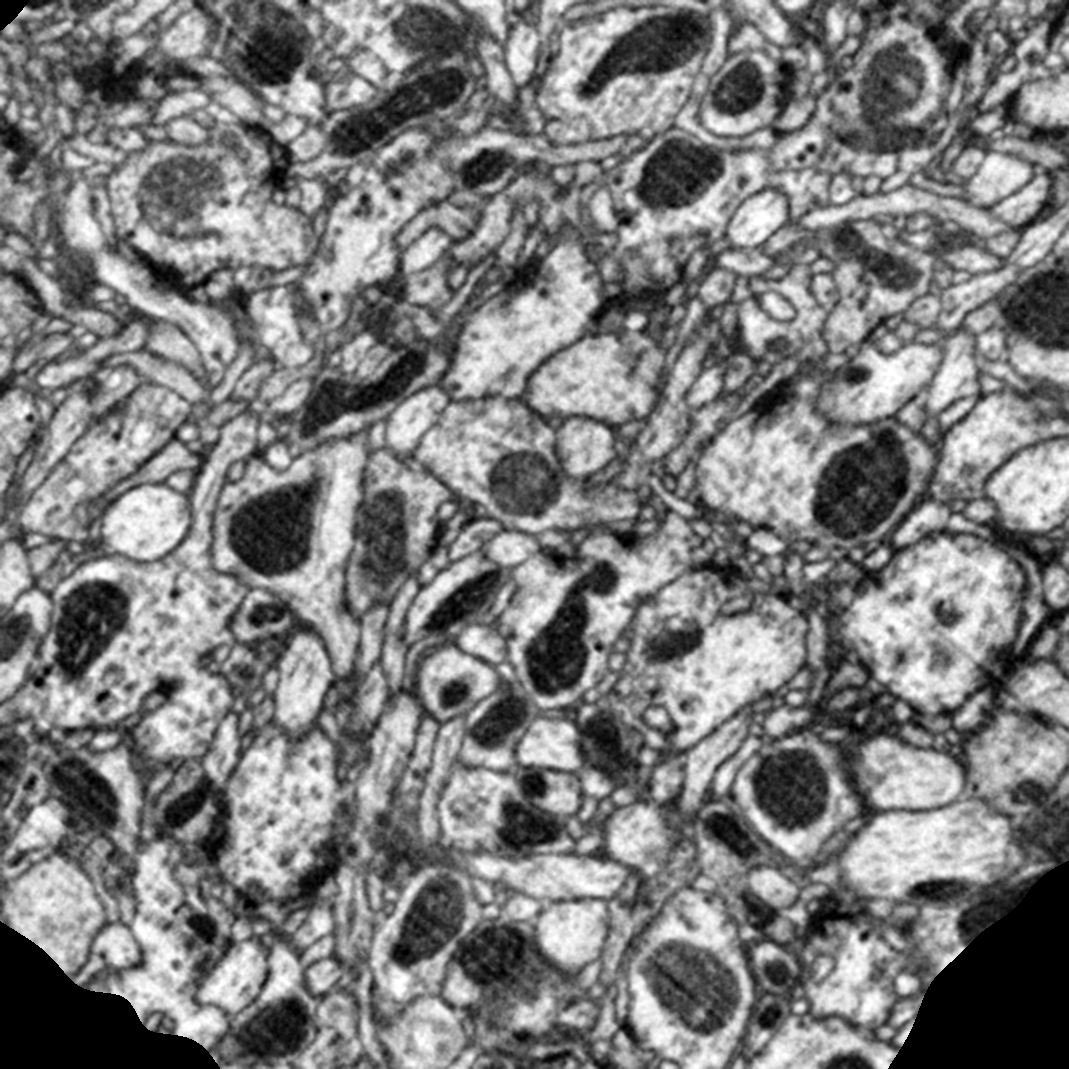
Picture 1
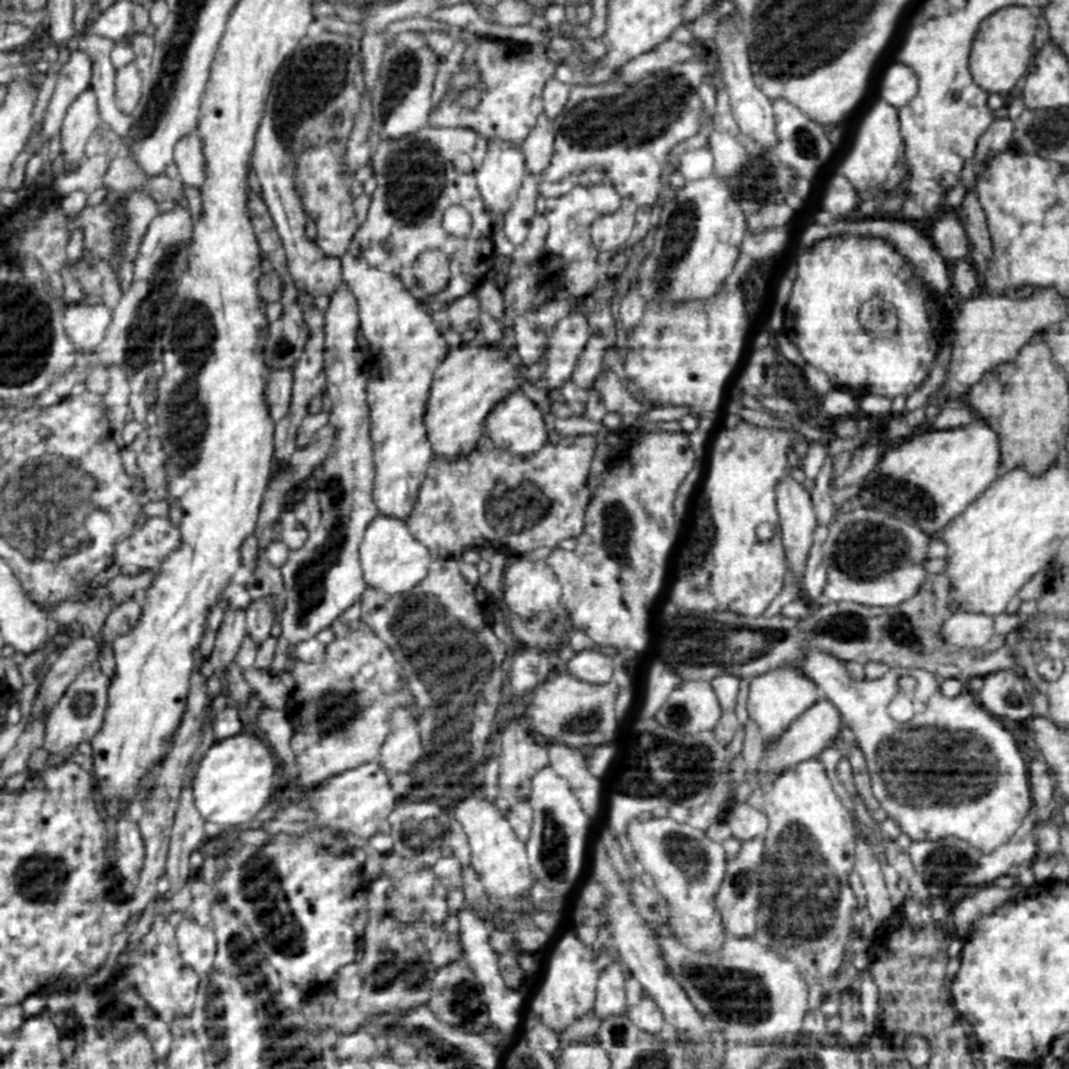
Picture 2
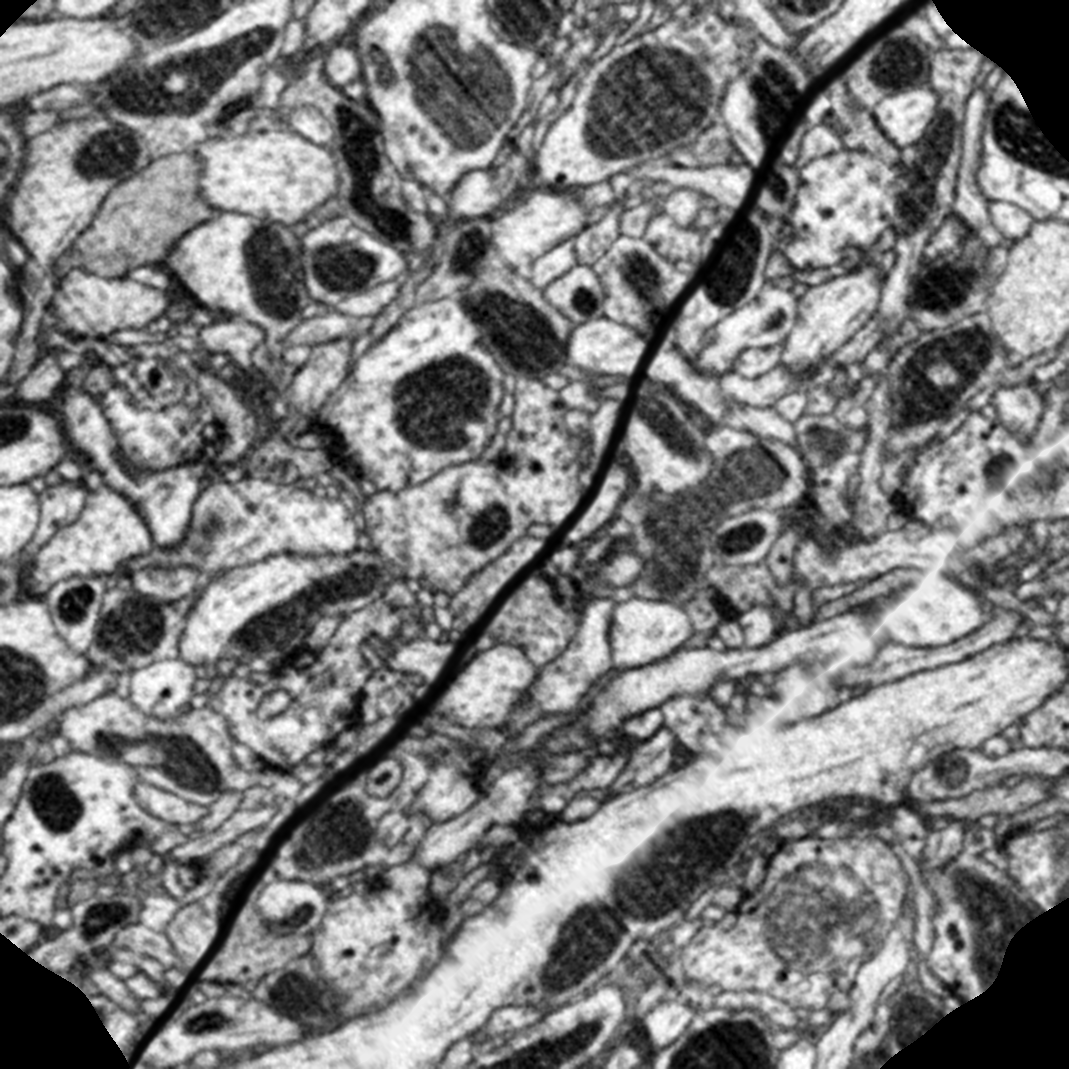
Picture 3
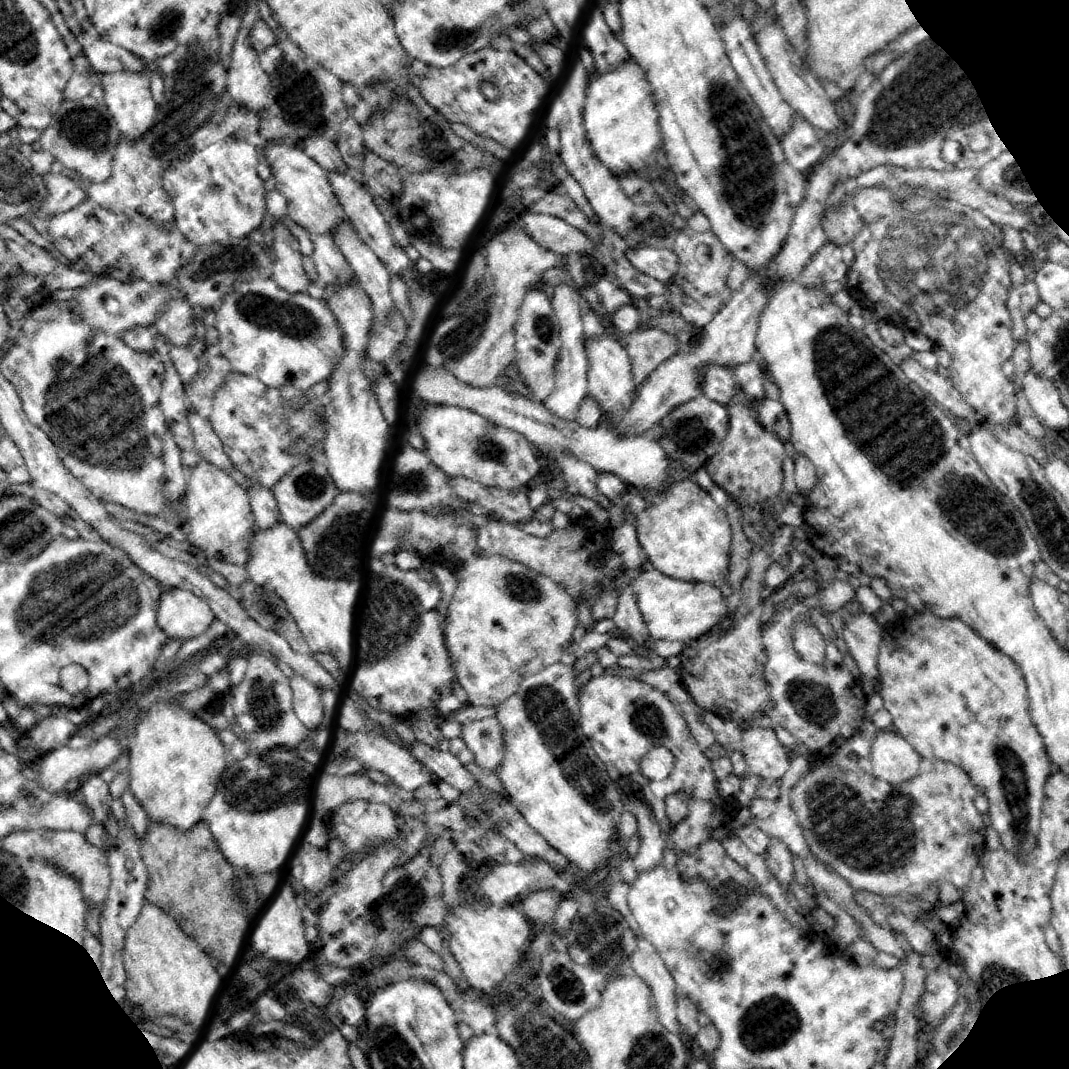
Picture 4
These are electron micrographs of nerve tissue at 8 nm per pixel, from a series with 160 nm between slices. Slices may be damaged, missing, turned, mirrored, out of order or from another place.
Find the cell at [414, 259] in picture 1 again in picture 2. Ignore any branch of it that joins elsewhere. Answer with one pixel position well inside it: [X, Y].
[280, 390]

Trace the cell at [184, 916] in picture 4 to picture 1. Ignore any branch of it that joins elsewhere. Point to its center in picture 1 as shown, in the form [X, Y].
[1014, 760]

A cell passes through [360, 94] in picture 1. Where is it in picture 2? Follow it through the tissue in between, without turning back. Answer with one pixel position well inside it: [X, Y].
[87, 324]

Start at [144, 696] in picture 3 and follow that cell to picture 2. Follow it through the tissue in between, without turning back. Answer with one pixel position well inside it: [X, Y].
[697, 164]

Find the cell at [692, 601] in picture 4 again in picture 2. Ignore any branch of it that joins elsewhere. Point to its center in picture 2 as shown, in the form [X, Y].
[515, 424]

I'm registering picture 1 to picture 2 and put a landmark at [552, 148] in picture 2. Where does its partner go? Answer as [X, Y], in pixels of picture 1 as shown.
[797, 245]

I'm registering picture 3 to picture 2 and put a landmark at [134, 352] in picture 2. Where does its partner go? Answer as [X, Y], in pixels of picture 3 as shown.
[651, 952]

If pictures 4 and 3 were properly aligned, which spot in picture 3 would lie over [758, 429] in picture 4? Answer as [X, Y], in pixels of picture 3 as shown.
[630, 762]

